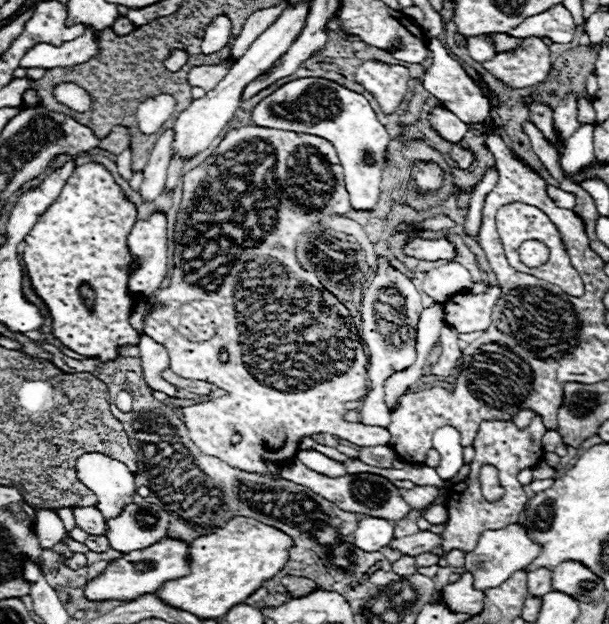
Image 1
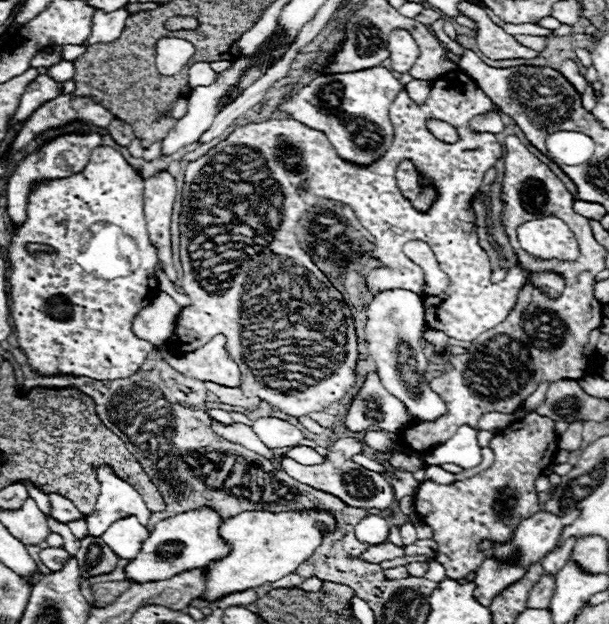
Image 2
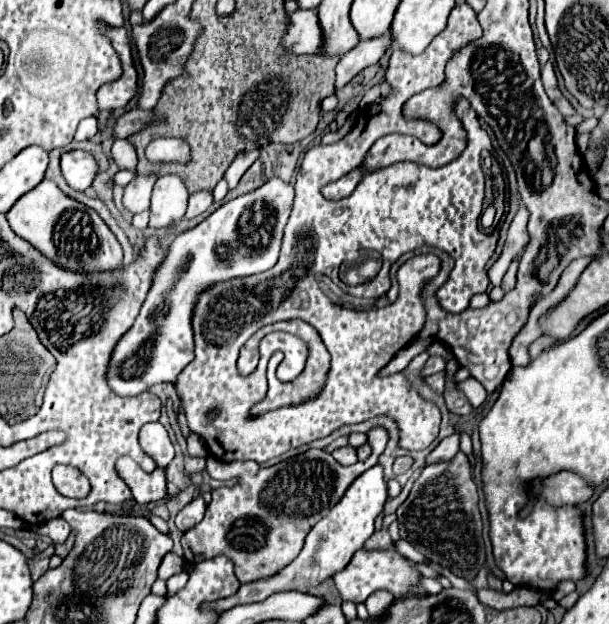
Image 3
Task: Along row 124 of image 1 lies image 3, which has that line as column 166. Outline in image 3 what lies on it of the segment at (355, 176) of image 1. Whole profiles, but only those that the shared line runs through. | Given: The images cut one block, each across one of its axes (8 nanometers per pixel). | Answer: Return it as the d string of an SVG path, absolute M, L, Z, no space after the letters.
M274 176L260 188L224 202L194 228L176 236L170 244L166 266L154 278L154 286L142 304L134 326L120 338L110 360L108 382L120 396L136 396L158 382L174 384L178 374L194 360L190 310L202 286L238 276L270 270L278 260L282 230L288 222L294 186Z

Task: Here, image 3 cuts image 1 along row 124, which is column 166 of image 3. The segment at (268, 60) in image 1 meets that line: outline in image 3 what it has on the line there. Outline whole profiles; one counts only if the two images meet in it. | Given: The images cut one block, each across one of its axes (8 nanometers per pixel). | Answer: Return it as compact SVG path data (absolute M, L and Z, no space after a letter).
M176 174L162 176L152 192L152 216L150 226L152 228L164 228L184 218L188 206L188 190L184 186L184 180Z

